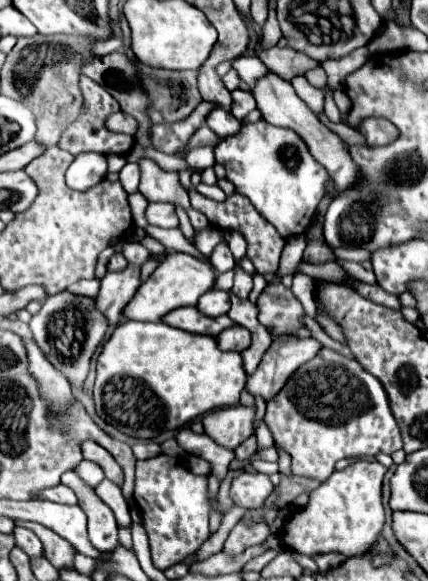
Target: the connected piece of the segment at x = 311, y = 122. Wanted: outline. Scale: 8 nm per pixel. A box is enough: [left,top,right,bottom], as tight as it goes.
[253,74,357,224]

